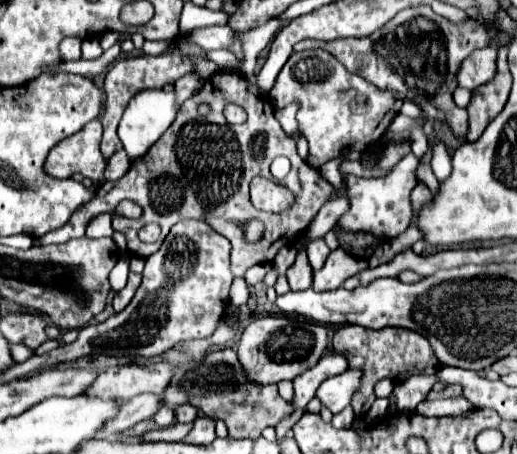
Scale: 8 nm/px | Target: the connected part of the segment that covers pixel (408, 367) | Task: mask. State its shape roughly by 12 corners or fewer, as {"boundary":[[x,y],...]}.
{"boundary":[[343,325],[333,351],[363,381],[351,405],[363,417],[379,379],[435,373],[429,341],[409,329]]}

